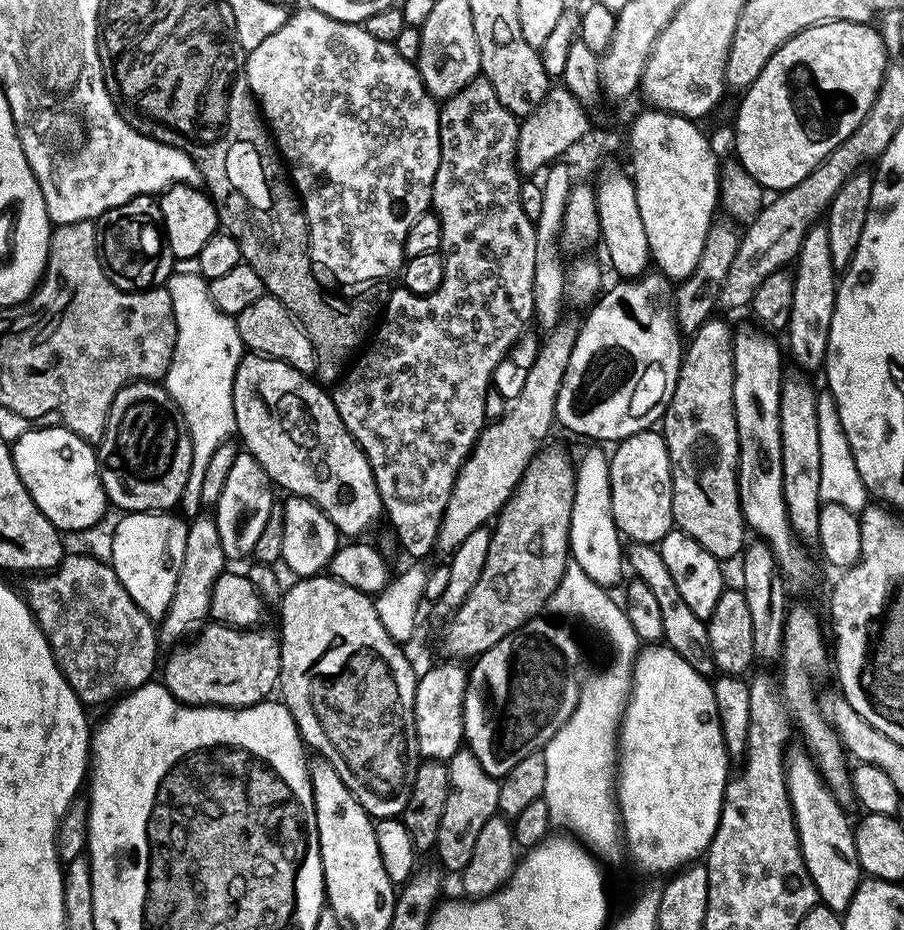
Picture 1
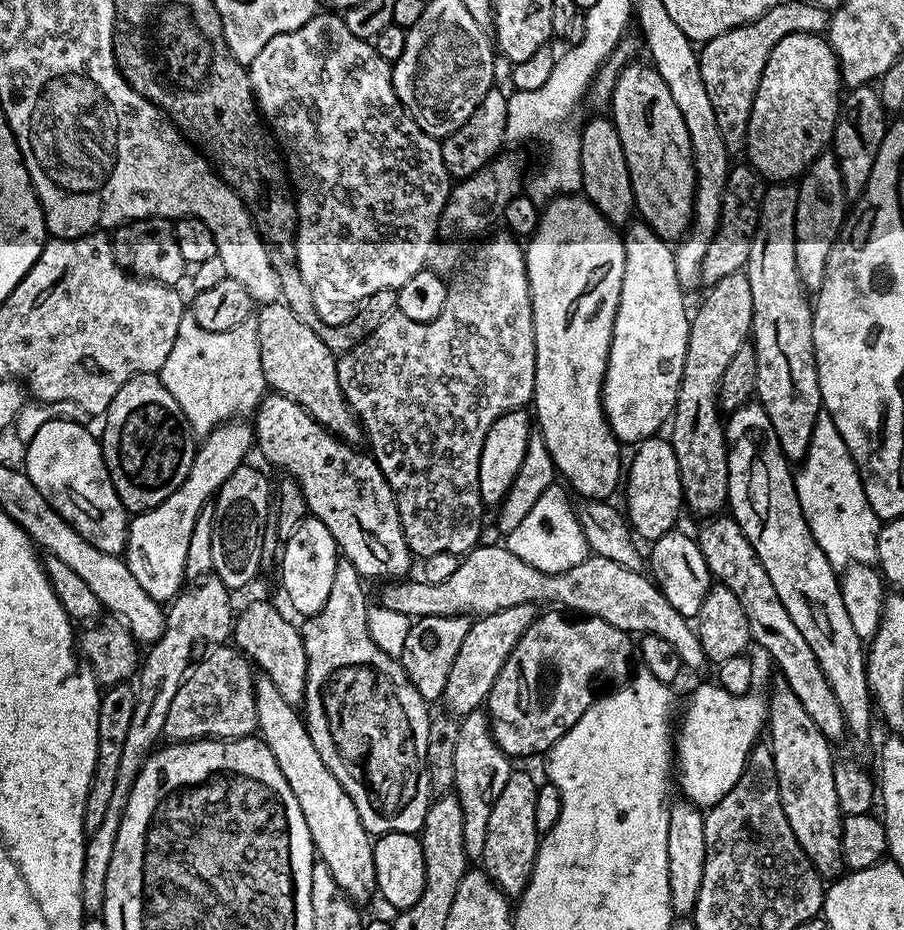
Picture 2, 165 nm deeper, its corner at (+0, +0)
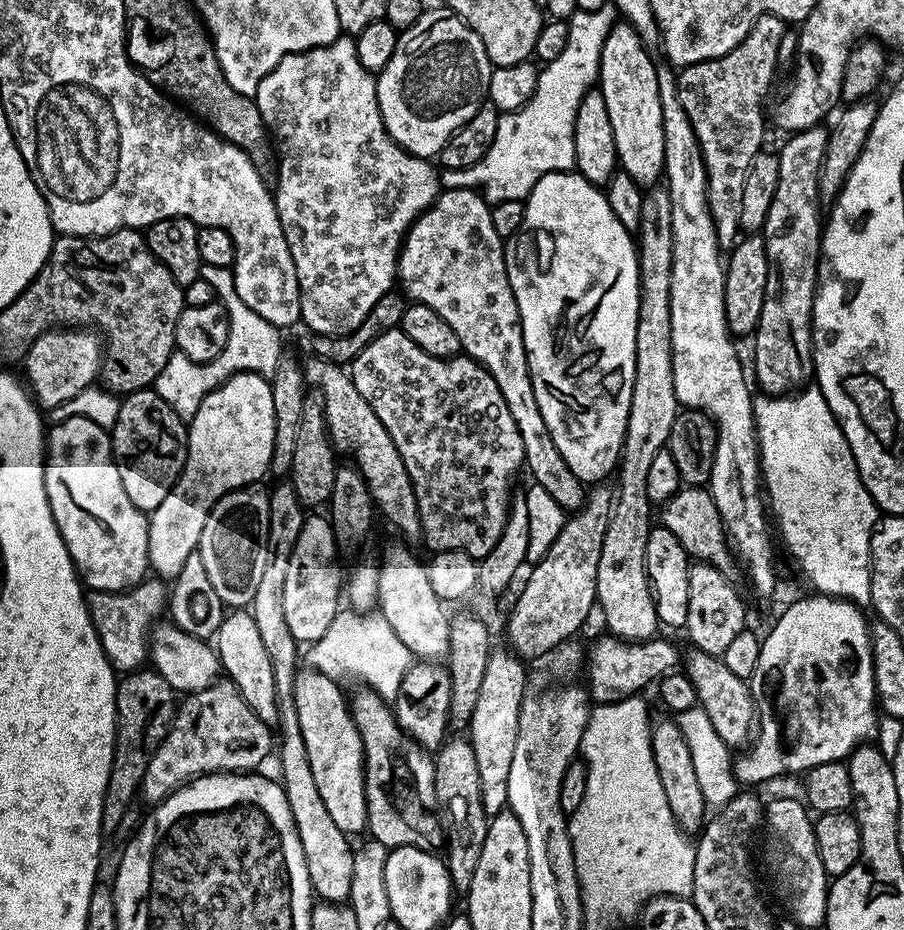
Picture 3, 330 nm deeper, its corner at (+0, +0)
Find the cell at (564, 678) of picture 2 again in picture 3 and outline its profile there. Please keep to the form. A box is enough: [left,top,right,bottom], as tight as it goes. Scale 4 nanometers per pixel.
[586,634,678,704]

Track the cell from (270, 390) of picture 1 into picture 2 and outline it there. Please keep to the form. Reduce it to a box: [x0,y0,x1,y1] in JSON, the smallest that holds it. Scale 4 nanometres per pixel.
[254,394,414,578]

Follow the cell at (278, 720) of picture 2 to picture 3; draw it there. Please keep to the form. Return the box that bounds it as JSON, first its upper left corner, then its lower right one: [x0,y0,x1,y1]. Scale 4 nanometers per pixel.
[214,611,280,725]

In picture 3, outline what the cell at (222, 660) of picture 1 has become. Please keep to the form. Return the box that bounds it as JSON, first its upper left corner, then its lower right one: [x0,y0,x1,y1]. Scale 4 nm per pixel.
[138,678,274,806]

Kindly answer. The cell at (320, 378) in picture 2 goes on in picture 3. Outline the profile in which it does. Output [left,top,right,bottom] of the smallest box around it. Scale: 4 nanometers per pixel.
[302,358,424,546]

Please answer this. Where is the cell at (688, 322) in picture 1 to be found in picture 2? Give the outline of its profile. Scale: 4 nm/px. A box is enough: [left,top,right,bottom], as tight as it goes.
[702,162,766,286]

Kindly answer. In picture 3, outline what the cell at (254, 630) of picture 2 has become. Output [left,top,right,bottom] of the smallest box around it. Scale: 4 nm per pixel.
[294,666,368,834]

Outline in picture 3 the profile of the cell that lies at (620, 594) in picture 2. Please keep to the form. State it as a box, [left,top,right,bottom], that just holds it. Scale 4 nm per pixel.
[682,648,757,748]

